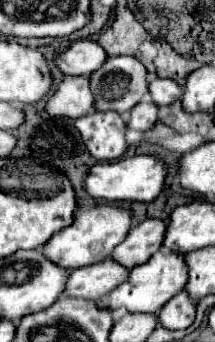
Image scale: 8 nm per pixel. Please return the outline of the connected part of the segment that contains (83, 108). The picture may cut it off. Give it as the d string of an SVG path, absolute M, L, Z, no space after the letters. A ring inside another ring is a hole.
M64 77L54 95L46 99L44 111L52 117L78 119L94 111L94 95L88 87L88 77Z

